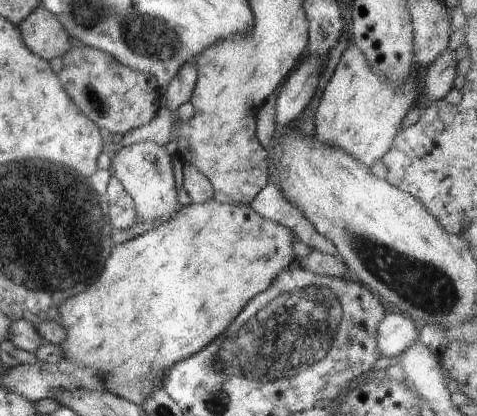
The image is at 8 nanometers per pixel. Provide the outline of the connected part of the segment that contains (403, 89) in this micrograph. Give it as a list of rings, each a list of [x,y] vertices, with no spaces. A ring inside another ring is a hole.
[[[351,44],[343,51],[313,117],[317,139],[345,151],[363,165],[370,166],[381,159],[402,130],[407,113],[417,103],[417,87],[409,78],[411,75],[403,77],[400,85],[393,85],[385,75],[373,73],[363,53]]]

